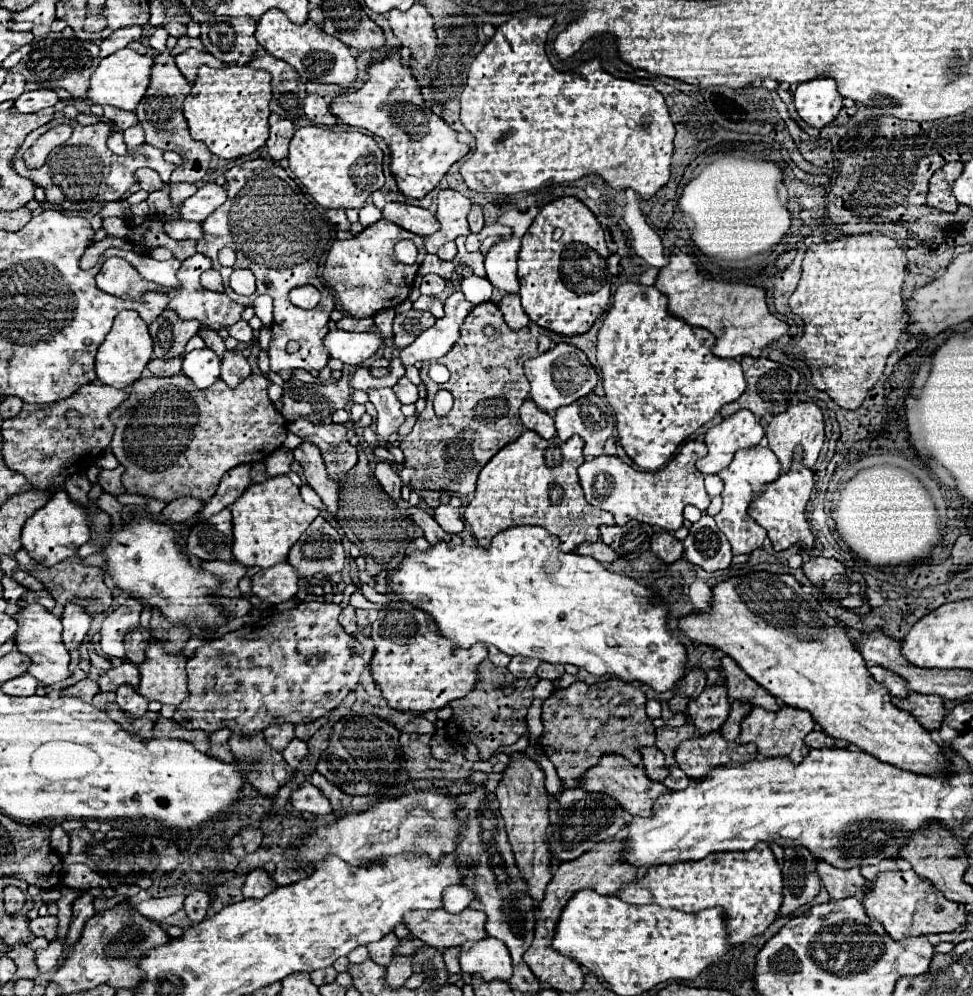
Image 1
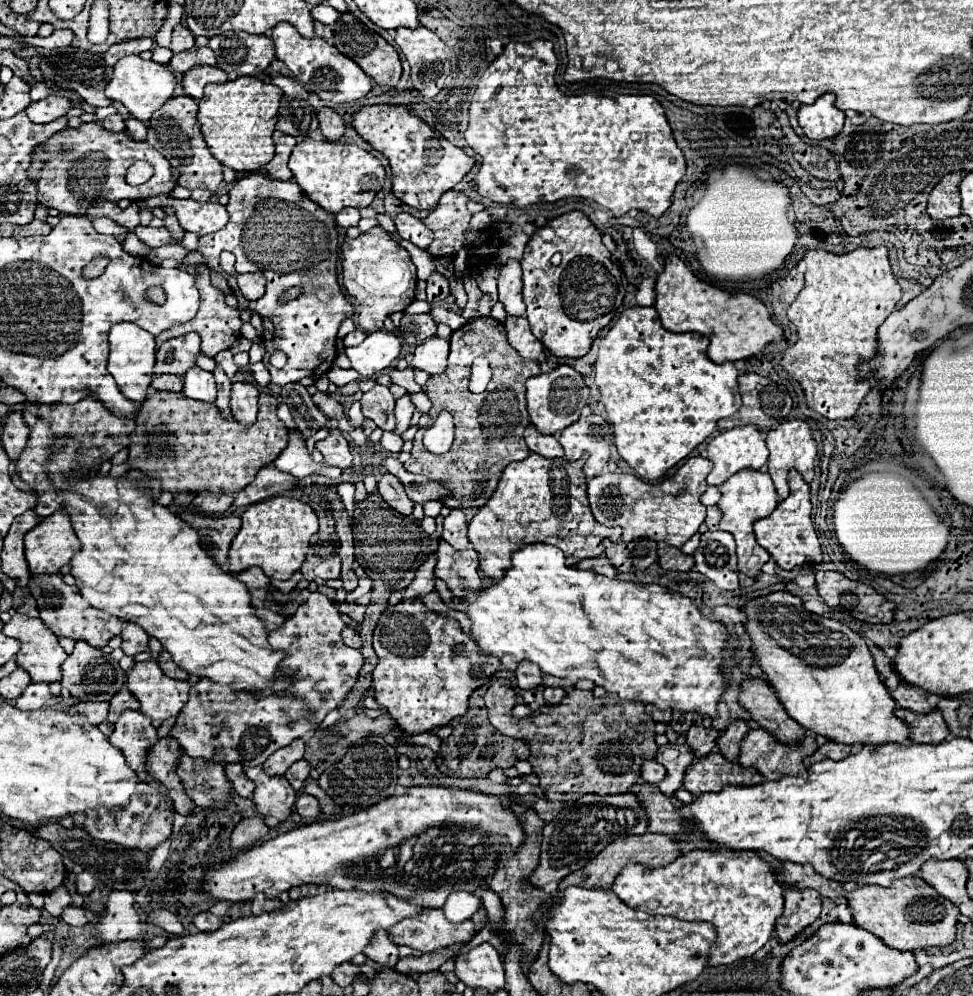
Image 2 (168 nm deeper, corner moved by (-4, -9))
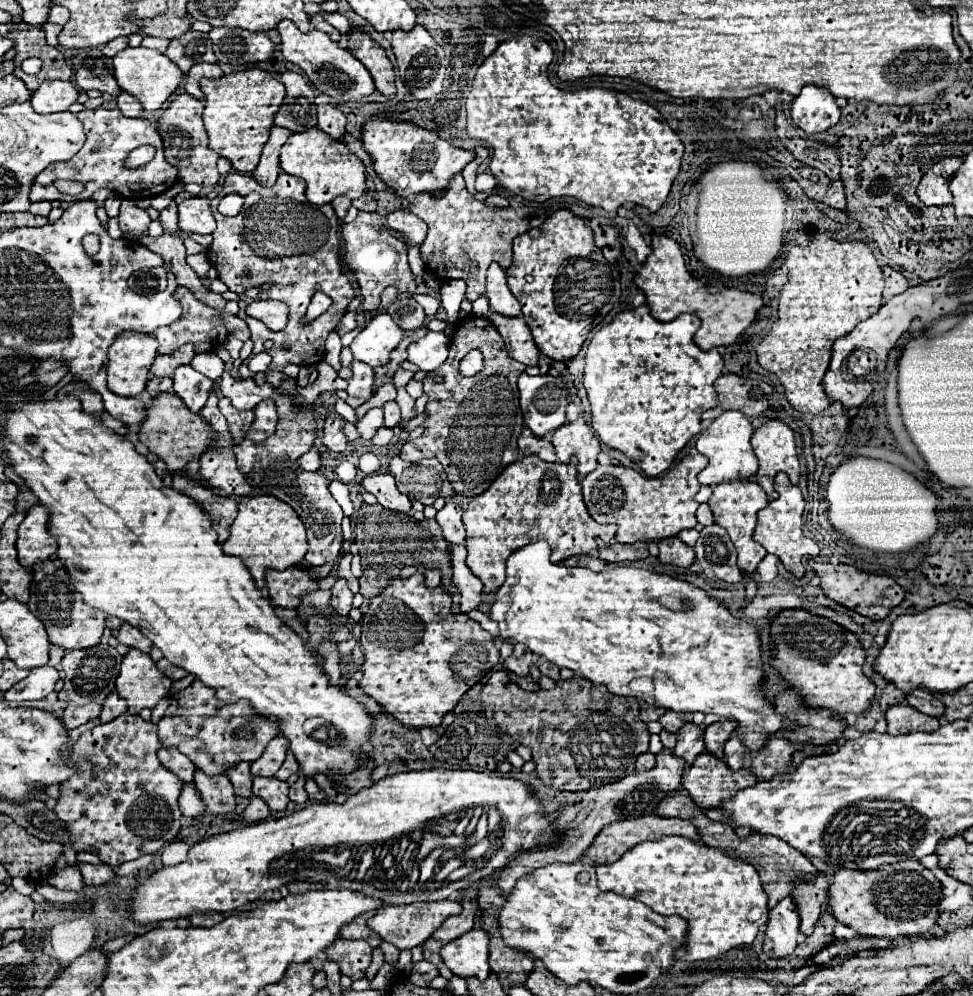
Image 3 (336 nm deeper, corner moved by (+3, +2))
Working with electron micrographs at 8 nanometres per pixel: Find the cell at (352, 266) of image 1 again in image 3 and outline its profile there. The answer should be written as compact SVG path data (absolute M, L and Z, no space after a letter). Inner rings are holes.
M360 211L352 223L342 225L342 237L346 241L344 261L350 265L350 269L358 279L362 309L378 309L380 293L388 285L394 285L400 293L414 293L416 289L416 281L408 265L408 247L400 239L382 231L382 225L384 221L378 213L364 213L364 211Z

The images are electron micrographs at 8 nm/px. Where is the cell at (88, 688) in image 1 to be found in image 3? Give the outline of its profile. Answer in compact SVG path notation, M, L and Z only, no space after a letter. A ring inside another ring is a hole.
M70 703L64 711L64 725L68 729L76 729L76 727L80 727L80 725L92 721L92 719L98 719L100 711L102 711L102 707L98 703L88 703L88 705L82 705L82 707Z

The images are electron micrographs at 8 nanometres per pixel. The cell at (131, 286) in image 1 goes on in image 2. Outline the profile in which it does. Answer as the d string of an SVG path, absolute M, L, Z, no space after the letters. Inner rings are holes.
M199 264L197 266L197 274L195 274L195 282L197 282L197 290L201 294L201 306L199 306L199 312L195 314L193 320L189 322L183 322L183 324L177 324L177 326L171 326L169 330L165 330L157 340L157 346L161 346L161 342L173 338L173 336L183 336L187 332L197 332L201 336L201 352L207 354L207 356L215 356L217 352L225 350L225 348L231 348L233 342L241 336L241 318L239 318L239 310L237 308L231 308L225 304L225 294L217 288L211 286L209 282L209 274L211 270L205 266L205 264Z

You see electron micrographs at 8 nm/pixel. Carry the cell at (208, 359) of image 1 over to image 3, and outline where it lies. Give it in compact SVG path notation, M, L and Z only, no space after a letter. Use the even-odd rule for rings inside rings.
M182 365L174 371L174 395L178 395L190 411L200 413L200 409L206 405L206 399L210 395L210 387L214 387L214 381L208 379L206 375L198 373L190 365Z

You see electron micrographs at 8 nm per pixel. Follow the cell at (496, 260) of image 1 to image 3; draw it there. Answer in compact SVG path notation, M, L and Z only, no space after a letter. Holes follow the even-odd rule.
M492 263L488 267L486 297L490 303L490 311L500 313L504 317L518 317L520 315L520 303L510 293L510 289L506 285L506 271L498 263Z

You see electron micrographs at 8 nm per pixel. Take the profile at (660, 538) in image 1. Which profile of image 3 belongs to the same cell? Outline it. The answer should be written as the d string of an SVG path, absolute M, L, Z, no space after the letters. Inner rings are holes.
M678 537L662 539L658 543L658 547L660 547L658 559L662 563L670 563L670 565L678 565L678 567L690 567L694 563L694 549L688 547L686 543L682 543Z

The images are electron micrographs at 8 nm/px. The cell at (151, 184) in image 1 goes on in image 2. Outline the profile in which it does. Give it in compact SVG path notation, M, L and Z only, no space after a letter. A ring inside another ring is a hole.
M157 194L153 198L143 198L135 202L139 208L155 208L155 206L171 206L183 230L195 232L199 236L221 230L227 224L227 210L219 202L195 202L195 200L179 200L171 194Z

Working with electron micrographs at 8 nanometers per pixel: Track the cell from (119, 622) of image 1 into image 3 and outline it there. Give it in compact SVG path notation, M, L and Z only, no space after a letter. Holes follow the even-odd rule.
M122 623L116 639L118 639L118 643L124 643L128 647L136 647L136 649L146 651L146 653L150 653L150 649L152 649L150 639L146 639L146 635L142 635L136 627L130 627L130 623Z

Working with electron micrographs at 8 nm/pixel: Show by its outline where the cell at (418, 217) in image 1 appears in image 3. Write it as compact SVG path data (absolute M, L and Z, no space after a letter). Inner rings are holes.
M394 211L386 217L386 225L398 233L404 233L406 245L420 245L426 239L426 223L410 211Z

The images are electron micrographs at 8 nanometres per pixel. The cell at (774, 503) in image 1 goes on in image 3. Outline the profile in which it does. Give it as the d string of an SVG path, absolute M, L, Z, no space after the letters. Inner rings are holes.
M778 473L776 475L776 481L774 481L774 489L780 493L780 497L776 501L770 501L766 509L758 511L758 525L756 525L756 531L754 531L754 539L772 555L776 555L782 565L798 579L804 577L806 569L804 569L804 563L802 559L804 557L814 557L820 553L820 547L816 545L814 539L806 537L804 531L802 531L802 513L804 513L804 507L806 507L806 501L798 489L798 485L792 485L790 479L784 475L784 473Z

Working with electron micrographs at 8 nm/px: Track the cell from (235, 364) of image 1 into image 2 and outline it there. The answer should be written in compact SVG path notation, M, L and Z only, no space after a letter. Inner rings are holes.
M235 382L231 388L231 412L243 424L253 424L257 418L259 388L249 382Z

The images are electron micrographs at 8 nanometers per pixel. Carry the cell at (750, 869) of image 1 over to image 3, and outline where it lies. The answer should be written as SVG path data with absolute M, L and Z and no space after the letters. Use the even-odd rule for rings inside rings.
M662 837L660 841L644 841L626 851L616 863L596 865L596 875L598 887L602 891L614 891L618 895L634 897L660 915L680 915L682 919L686 919L686 961L714 959L733 948L748 946L754 941L760 925L768 921L768 897L754 867L722 853L720 849L710 849L686 837Z

